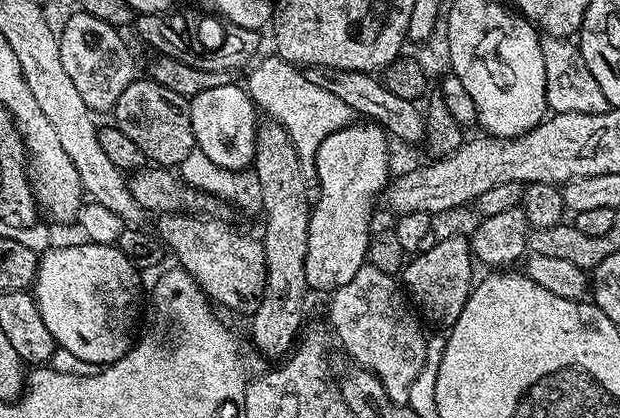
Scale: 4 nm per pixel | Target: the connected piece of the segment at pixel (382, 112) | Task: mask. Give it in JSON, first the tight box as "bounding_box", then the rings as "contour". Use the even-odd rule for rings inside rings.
{"bounding_box":[303,66,426,143],"contour":[[[310,66],[303,69],[305,79],[318,88],[324,88],[337,99],[348,104],[350,110],[369,121],[381,126],[391,136],[408,143],[421,143],[425,139],[426,124],[425,115],[415,102],[403,100],[395,93],[388,92],[381,81],[375,79],[371,73],[360,73],[355,70],[330,69],[323,66]],[[419,108],[419,110],[418,110]],[[360,113],[360,114],[358,114]]]}

